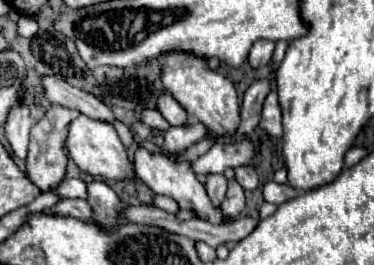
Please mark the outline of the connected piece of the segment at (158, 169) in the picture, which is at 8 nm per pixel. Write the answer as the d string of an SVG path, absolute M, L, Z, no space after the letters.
M138 148L136 150L136 160L134 160L134 168L136 168L136 176L140 180L144 180L154 194L164 194L174 198L182 210L192 210L200 220L208 220L212 224L228 224L232 220L222 220L222 208L214 206L212 200L206 194L206 188L196 180L196 174L192 172L192 166L182 162L176 164L172 160L168 160L166 154L160 152L150 152L146 148Z

